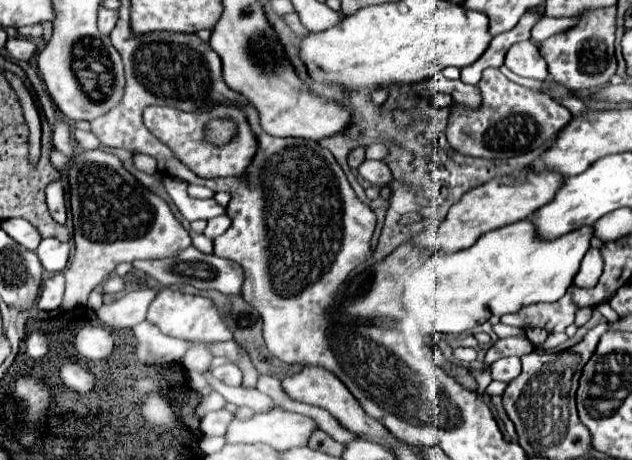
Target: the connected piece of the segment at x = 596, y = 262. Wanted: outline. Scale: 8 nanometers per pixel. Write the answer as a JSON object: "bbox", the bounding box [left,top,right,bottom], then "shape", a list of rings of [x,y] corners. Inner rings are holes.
{"bbox":[573,249,603,288],"shape":[[[589,249],[583,257],[573,284],[582,288],[594,287],[603,271],[603,259],[599,249]]]}

